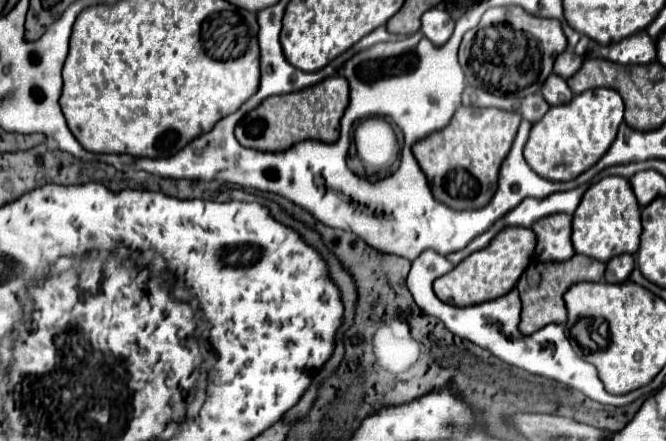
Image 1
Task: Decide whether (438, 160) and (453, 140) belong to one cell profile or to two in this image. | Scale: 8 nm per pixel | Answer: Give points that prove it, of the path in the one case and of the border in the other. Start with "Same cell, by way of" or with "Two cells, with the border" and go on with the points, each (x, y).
Same cell, by way of (448, 150)

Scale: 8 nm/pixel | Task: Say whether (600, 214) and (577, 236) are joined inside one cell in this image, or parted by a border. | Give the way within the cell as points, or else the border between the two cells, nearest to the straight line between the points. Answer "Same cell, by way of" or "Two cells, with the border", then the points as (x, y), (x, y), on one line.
Same cell, by way of (587, 241), (578, 241)

